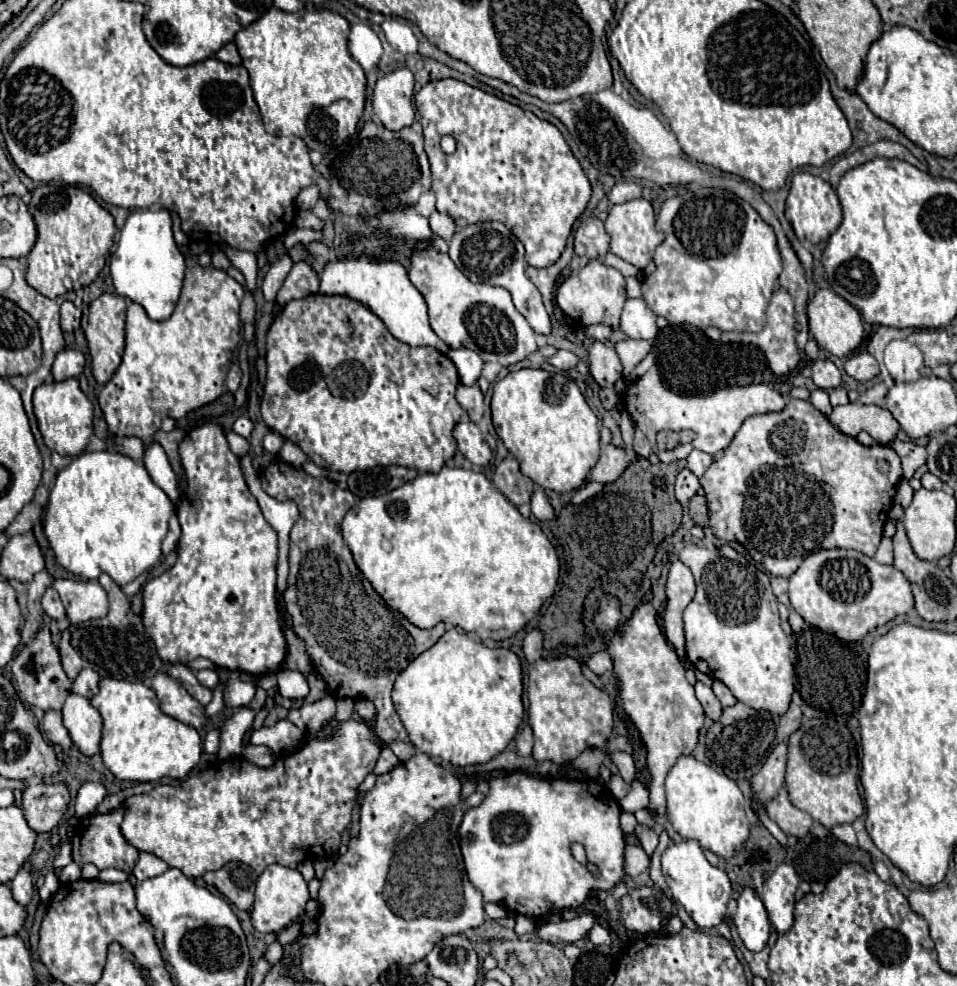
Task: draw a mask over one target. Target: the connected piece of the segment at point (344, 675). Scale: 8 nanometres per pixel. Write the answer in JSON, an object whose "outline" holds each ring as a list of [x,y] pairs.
{"outline":[[[274,459],[260,473],[260,483],[270,497],[278,501],[290,499],[298,505],[300,511],[300,517],[290,531],[290,577],[288,577],[288,589],[284,591],[284,603],[286,603],[286,611],[292,615],[294,633],[306,641],[310,659],[314,663],[314,671],[318,671],[318,675],[326,681],[328,689],[338,693],[340,697],[356,699],[364,695],[364,699],[372,701],[378,711],[376,729],[374,729],[376,735],[384,743],[394,741],[398,737],[398,731],[402,729],[402,721],[390,699],[392,685],[400,675],[400,671],[412,659],[416,659],[420,653],[424,653],[438,641],[438,637],[444,633],[444,625],[438,625],[436,629],[430,631],[422,631],[414,627],[398,611],[392,611],[384,603],[384,599],[372,589],[372,585],[366,587],[362,583],[362,573],[356,569],[352,553],[340,533],[340,523],[346,511],[356,503],[356,497],[348,489],[328,481],[326,477],[324,479],[310,477],[304,469],[298,469],[282,459]]]}

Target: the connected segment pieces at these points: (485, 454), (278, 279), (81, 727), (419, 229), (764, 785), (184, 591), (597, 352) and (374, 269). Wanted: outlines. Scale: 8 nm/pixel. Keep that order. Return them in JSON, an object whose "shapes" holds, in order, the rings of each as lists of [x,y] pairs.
{"shapes":[[[[460,421],[454,427],[454,439],[458,443],[460,453],[474,465],[488,465],[492,459],[492,451],[486,443],[484,433],[472,421]]],[[[284,257],[280,263],[274,263],[274,265],[270,267],[270,271],[266,273],[264,283],[262,283],[262,293],[264,293],[264,299],[266,299],[266,301],[276,301],[276,293],[280,291],[282,283],[284,283],[290,267],[292,267],[292,263],[288,263],[288,261],[290,261],[290,259]]],[[[70,693],[64,707],[64,727],[68,729],[72,741],[80,747],[84,755],[96,755],[100,749],[100,731],[102,731],[102,717],[90,705],[86,697]]],[[[412,207],[380,213],[380,227],[378,229],[388,231],[394,237],[410,237],[416,241],[420,241],[424,237],[432,237],[428,219],[418,215]]],[[[780,743],[766,759],[760,773],[754,775],[752,779],[752,793],[758,795],[760,803],[766,803],[768,799],[776,797],[778,789],[784,785],[784,773],[786,773],[786,743]]],[[[206,423],[192,429],[180,443],[178,453],[186,477],[186,489],[176,503],[176,515],[182,527],[176,547],[178,559],[172,569],[154,577],[142,589],[146,633],[168,665],[186,665],[196,657],[206,657],[216,667],[254,677],[276,673],[286,661],[286,637],[276,597],[276,533],[250,493],[240,469],[240,459],[232,453],[220,425]]],[[[594,341],[590,347],[590,373],[600,387],[614,387],[618,379],[622,379],[620,357],[612,347],[606,347],[600,341]]],[[[346,255],[342,259],[328,261],[324,265],[324,271],[320,275],[320,293],[324,295],[344,295],[352,297],[354,301],[360,301],[366,305],[376,317],[384,321],[388,331],[404,341],[410,347],[434,347],[440,353],[448,353],[448,345],[432,331],[428,323],[428,313],[426,313],[426,303],[420,295],[420,291],[410,283],[408,271],[402,263],[398,261],[376,261],[370,255]]]]}

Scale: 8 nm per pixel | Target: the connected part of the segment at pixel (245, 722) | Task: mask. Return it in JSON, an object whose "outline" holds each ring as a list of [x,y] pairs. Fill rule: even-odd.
{"outline":[[[242,707],[238,713],[234,713],[230,719],[226,719],[218,731],[220,731],[220,759],[234,759],[242,751],[242,741],[246,731],[252,727],[252,721],[256,717],[256,711],[250,707]]]}

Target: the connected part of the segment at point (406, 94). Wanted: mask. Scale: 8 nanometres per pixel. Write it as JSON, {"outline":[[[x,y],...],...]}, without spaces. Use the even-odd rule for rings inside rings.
{"outline":[[[396,69],[376,81],[372,91],[372,109],[384,127],[400,131],[402,127],[412,125],[412,89],[414,77],[410,69]]]}

